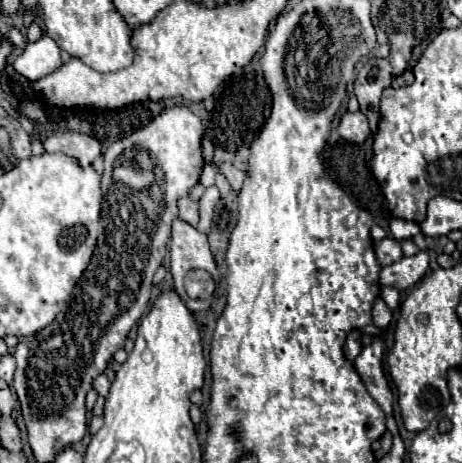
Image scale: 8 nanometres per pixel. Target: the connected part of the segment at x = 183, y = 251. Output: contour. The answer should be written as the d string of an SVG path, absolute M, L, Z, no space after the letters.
M175 220L173 234L171 234L171 274L175 280L175 290L191 312L205 312L213 300L211 298L193 300L185 294L185 288L183 288L183 276L193 268L207 270L209 274L219 278L219 270L209 250L207 236L201 234L197 228L189 226L187 222Z

